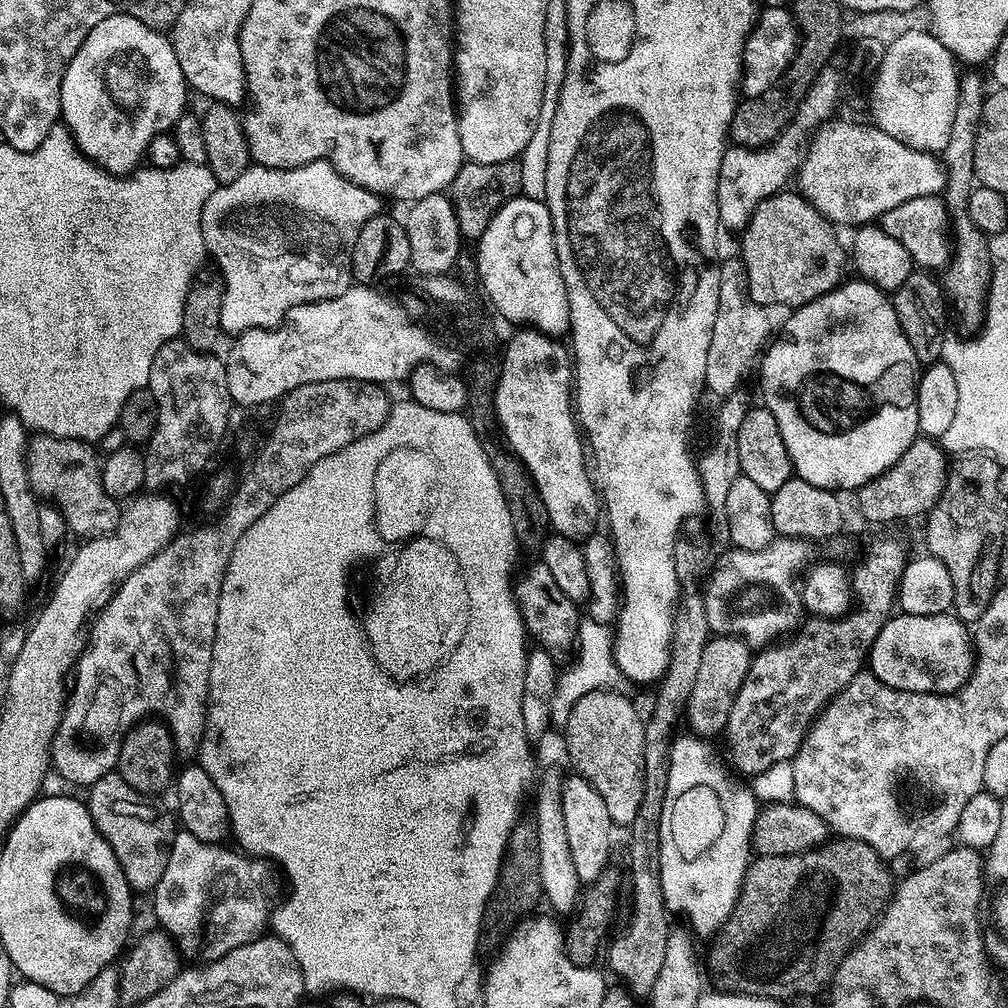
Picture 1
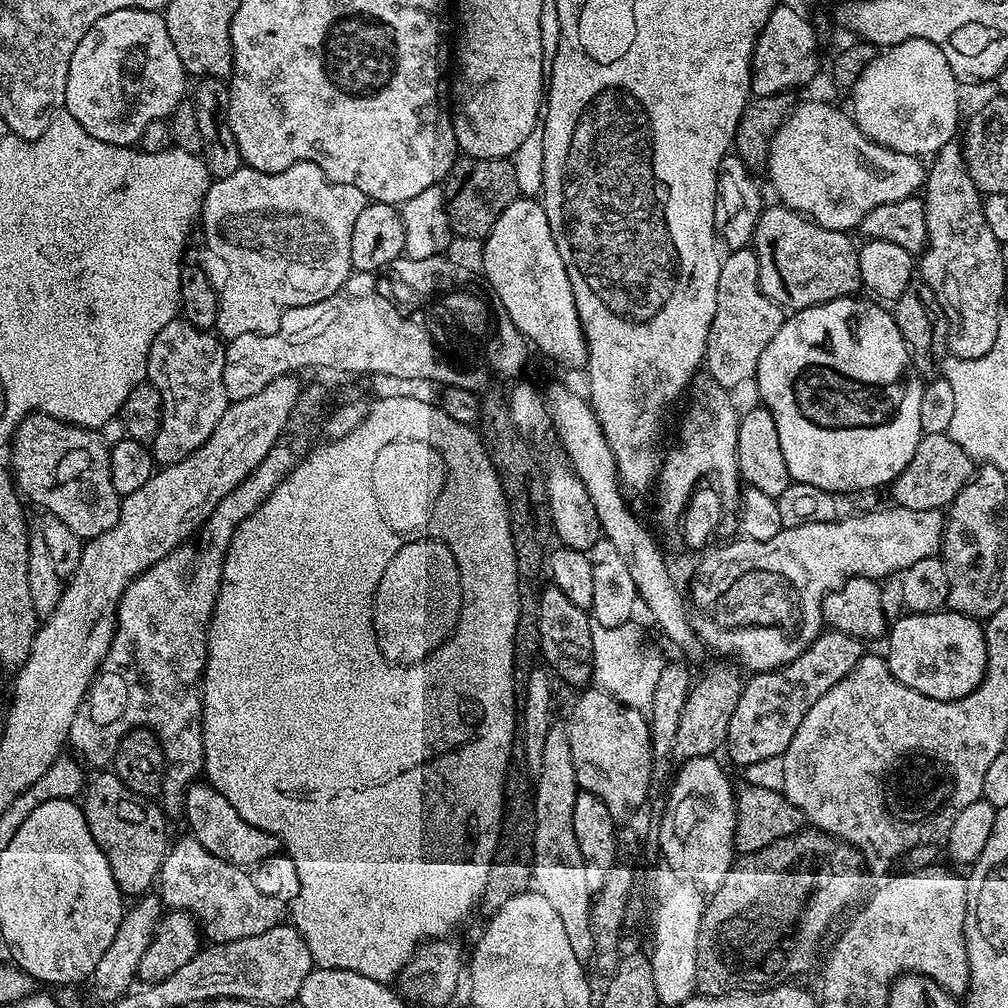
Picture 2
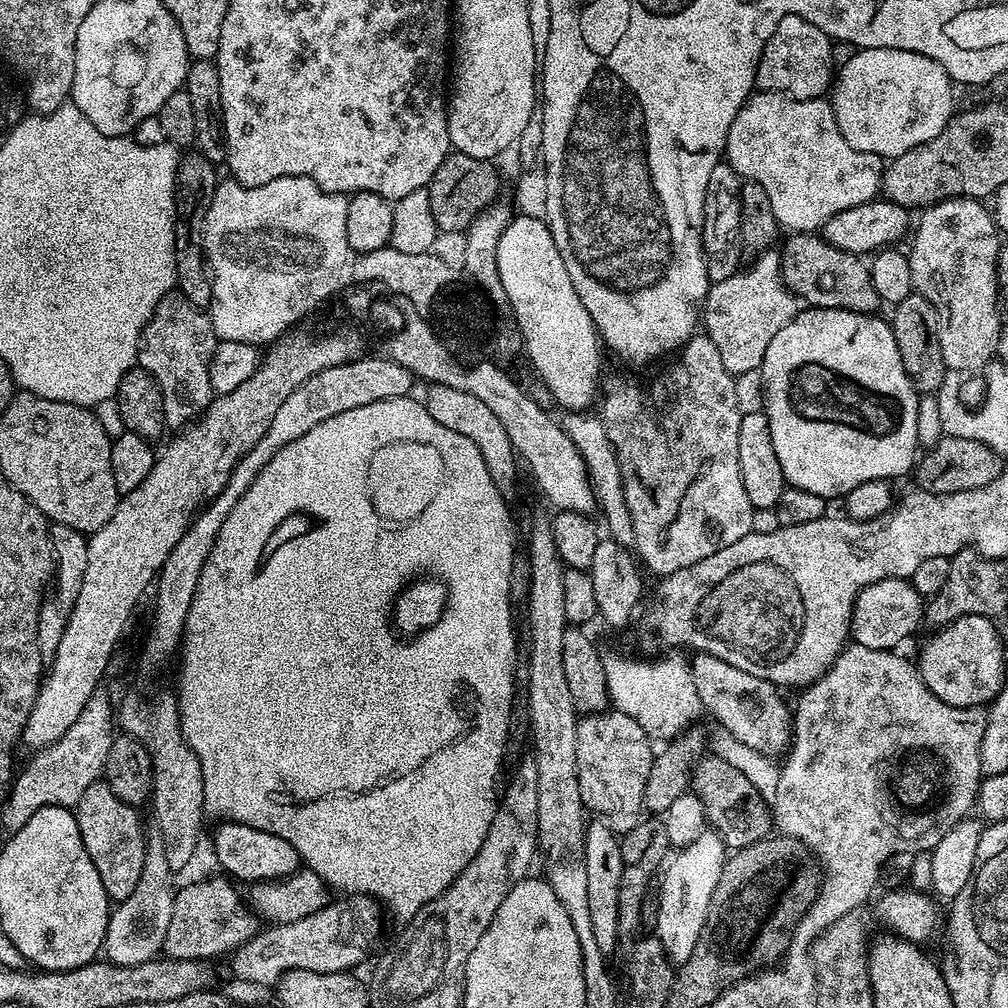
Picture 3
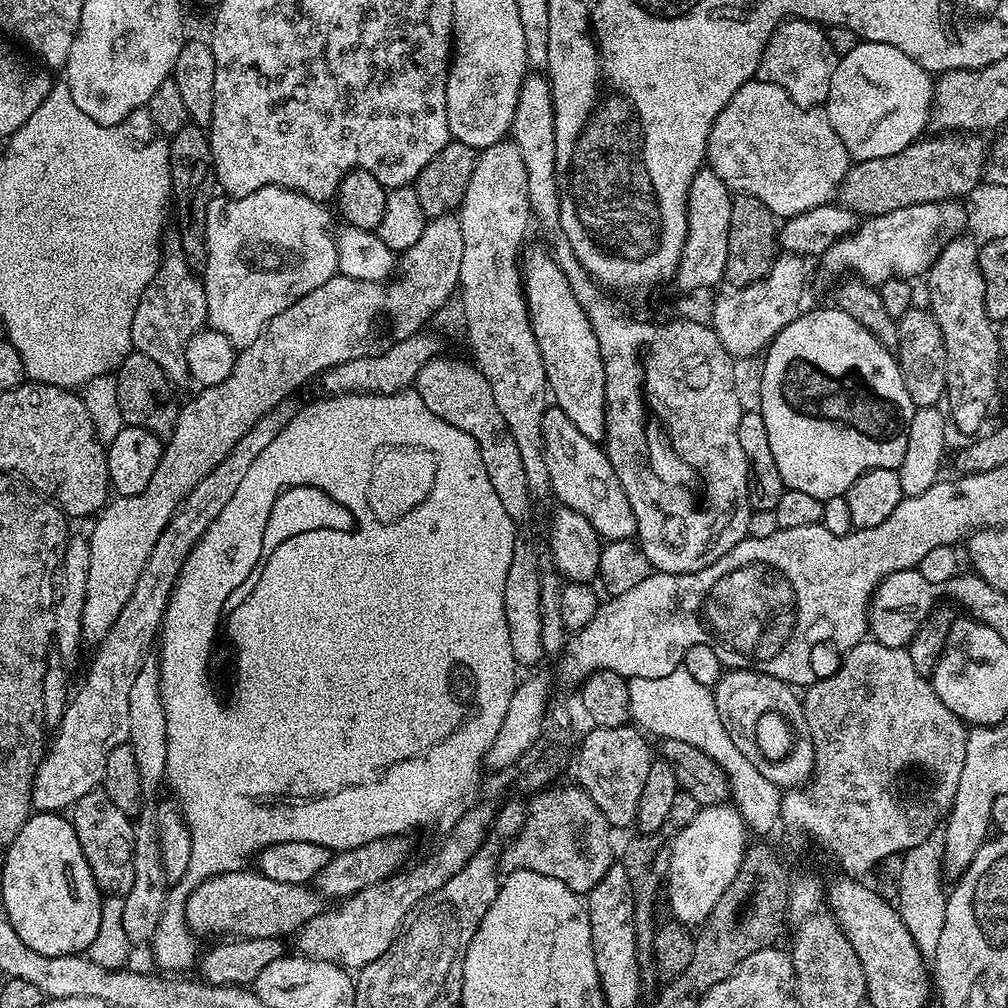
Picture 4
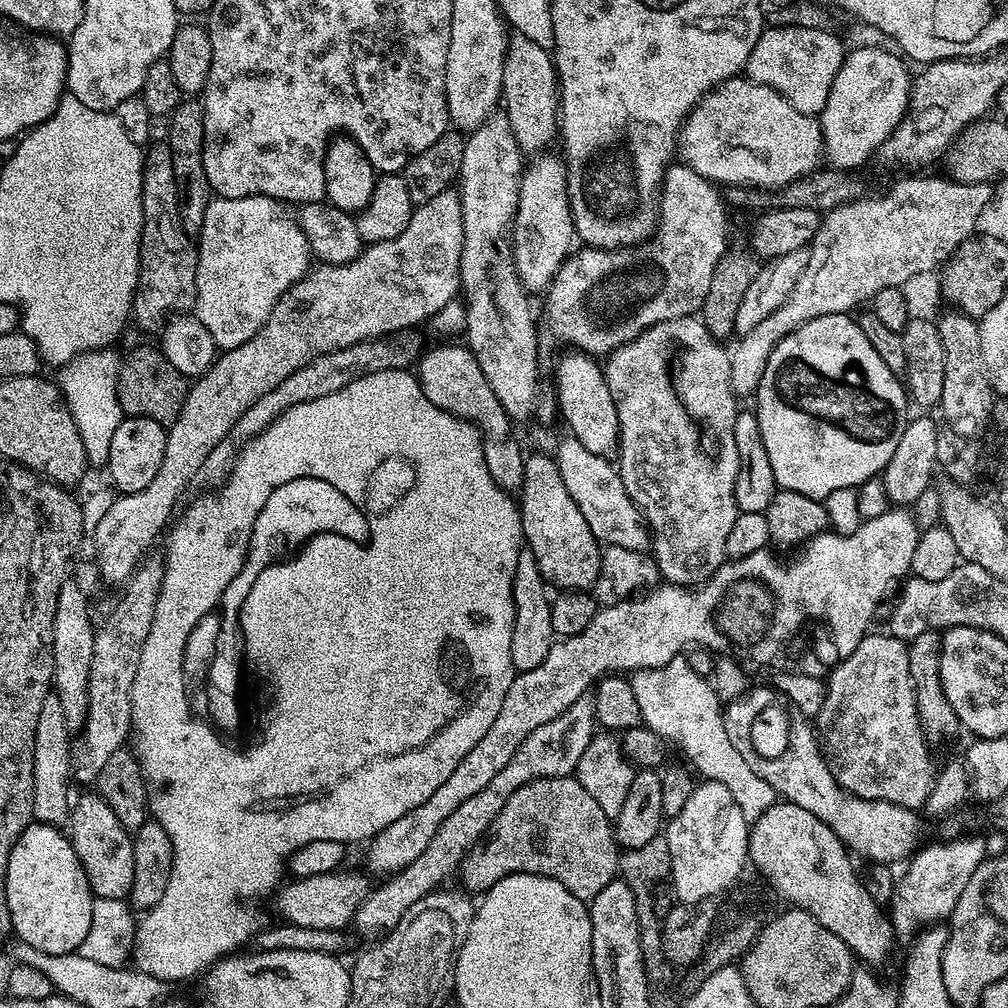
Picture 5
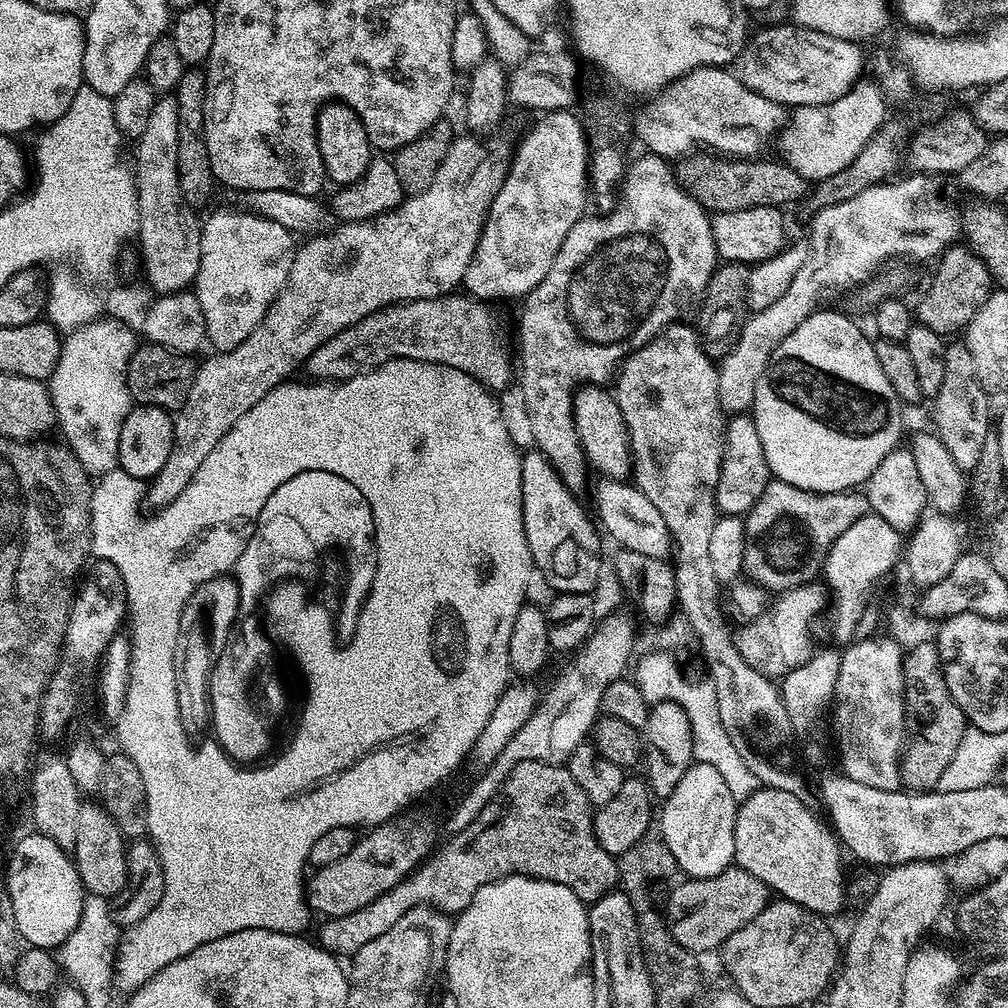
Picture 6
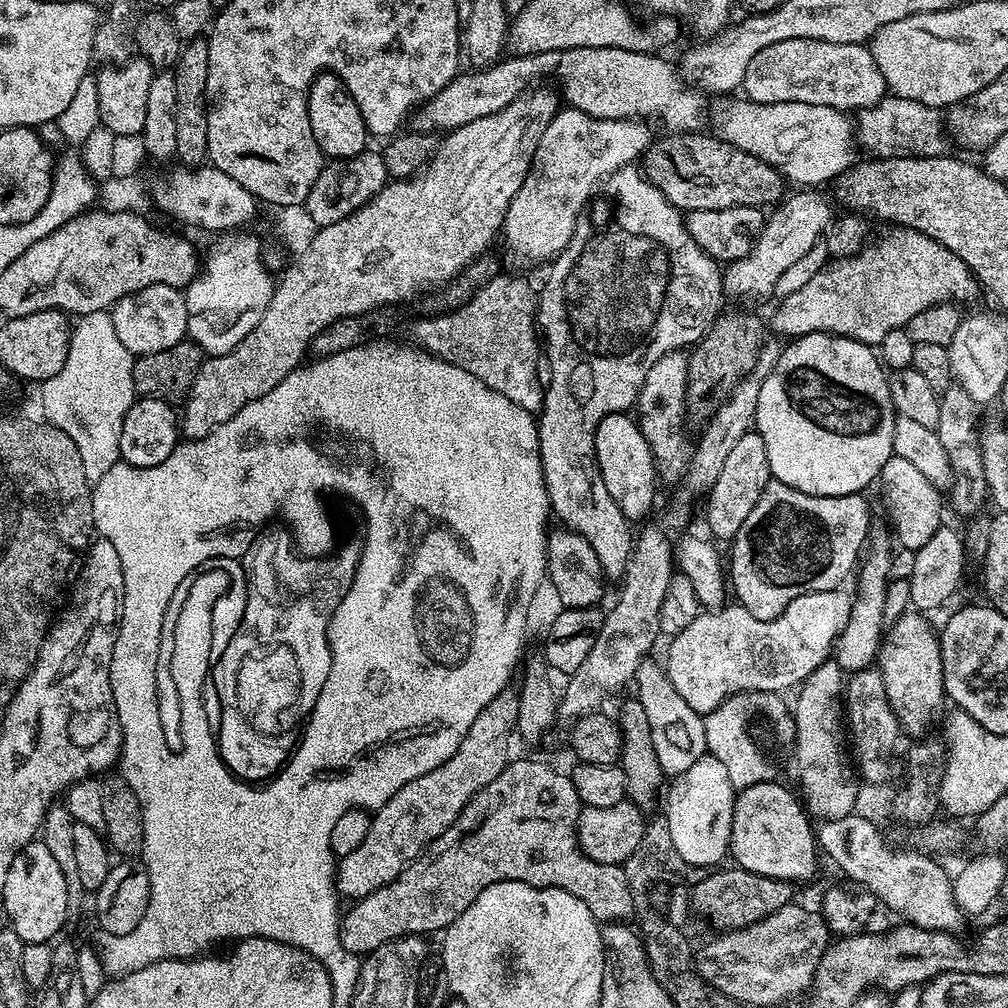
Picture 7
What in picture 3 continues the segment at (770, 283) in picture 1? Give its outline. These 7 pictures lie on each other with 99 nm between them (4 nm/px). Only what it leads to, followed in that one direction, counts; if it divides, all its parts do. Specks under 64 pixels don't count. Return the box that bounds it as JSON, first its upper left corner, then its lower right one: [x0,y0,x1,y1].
[779,234,882,314]

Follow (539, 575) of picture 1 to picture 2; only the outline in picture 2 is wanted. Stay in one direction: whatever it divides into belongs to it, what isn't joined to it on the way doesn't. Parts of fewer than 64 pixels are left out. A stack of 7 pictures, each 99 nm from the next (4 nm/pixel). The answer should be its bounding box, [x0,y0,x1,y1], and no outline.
[538,586,593,690]

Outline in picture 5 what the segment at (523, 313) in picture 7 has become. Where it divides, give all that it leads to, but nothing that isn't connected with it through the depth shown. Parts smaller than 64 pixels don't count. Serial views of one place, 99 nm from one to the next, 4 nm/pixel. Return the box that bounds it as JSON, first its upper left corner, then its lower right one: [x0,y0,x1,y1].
[230,338,408,441]

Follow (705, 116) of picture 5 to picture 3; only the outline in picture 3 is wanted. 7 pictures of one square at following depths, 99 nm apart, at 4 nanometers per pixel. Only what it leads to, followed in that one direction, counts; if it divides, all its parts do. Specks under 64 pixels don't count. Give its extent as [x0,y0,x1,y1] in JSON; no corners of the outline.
[724,90,886,234]

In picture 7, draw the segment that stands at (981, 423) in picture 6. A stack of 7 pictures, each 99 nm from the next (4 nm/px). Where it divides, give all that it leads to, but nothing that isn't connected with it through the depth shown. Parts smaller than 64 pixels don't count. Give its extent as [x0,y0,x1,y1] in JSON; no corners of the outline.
[938,386,989,518]

